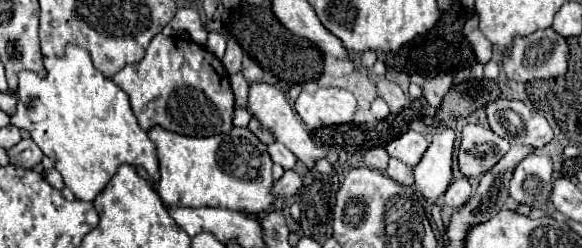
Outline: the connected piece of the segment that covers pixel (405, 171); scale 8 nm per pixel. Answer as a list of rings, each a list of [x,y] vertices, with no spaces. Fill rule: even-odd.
[[[390,159],[390,165],[386,169],[386,175],[390,179],[394,179],[396,183],[400,185],[414,185],[414,173],[412,173],[412,167],[404,165],[402,161],[398,159]]]

